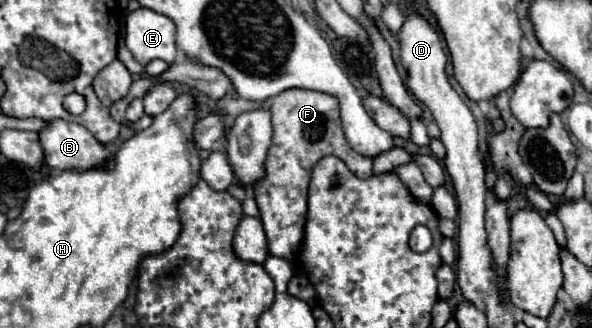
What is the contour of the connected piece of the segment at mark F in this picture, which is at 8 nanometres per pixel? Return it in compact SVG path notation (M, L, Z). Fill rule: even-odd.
M287 89L273 97L271 119L273 143L267 151L265 175L253 183L253 193L267 235L269 253L291 261L299 251L303 239L307 187L313 165L325 155L335 155L349 167L351 173L355 173L359 179L367 179L373 175L373 159L349 147L341 129L339 101L329 93L309 89Z

